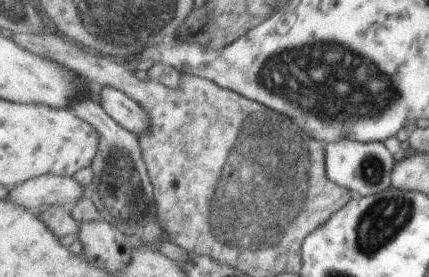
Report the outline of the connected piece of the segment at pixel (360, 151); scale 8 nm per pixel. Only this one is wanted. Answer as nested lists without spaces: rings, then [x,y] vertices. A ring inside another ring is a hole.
[[[344,137],[340,141],[326,142],[326,171],[328,178],[351,189],[358,196],[374,195],[392,186],[392,172],[397,162],[382,141],[363,142]]]

